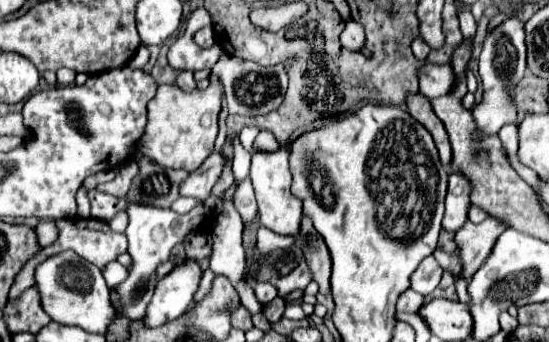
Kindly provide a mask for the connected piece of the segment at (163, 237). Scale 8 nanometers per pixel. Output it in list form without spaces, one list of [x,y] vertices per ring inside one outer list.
[[[131,204],[127,214],[129,214],[129,226],[127,226],[125,234],[129,238],[129,250],[127,252],[131,256],[131,266],[127,266],[125,282],[121,282],[111,292],[121,296],[121,312],[115,310],[115,318],[125,316],[129,320],[141,320],[147,312],[155,284],[159,280],[157,266],[169,260],[171,248],[175,244],[179,244],[185,238],[185,234],[197,230],[205,222],[205,210],[203,210],[203,206],[195,206],[189,214],[177,214],[173,210]]]

